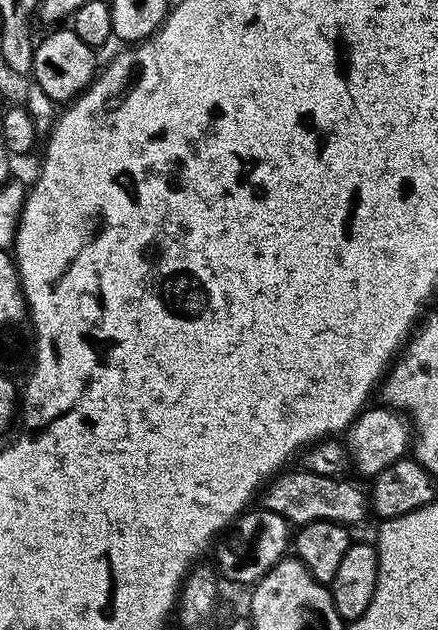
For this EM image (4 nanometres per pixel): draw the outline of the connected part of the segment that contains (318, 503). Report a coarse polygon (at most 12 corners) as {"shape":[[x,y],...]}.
{"shape":[[282,471],[261,506],[292,525],[367,515],[366,491],[338,476]]}

